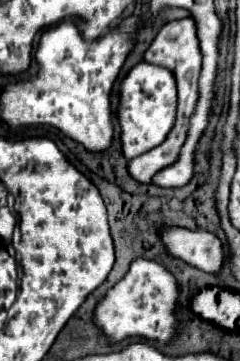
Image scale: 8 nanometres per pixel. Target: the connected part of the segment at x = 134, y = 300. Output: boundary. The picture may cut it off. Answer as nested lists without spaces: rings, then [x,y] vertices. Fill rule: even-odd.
[[[134,259],[128,273],[106,291],[102,301],[94,307],[92,321],[106,337],[110,345],[120,343],[128,337],[144,337],[160,343],[170,343],[178,331],[176,301],[178,301],[176,277],[160,263],[150,259]]]

